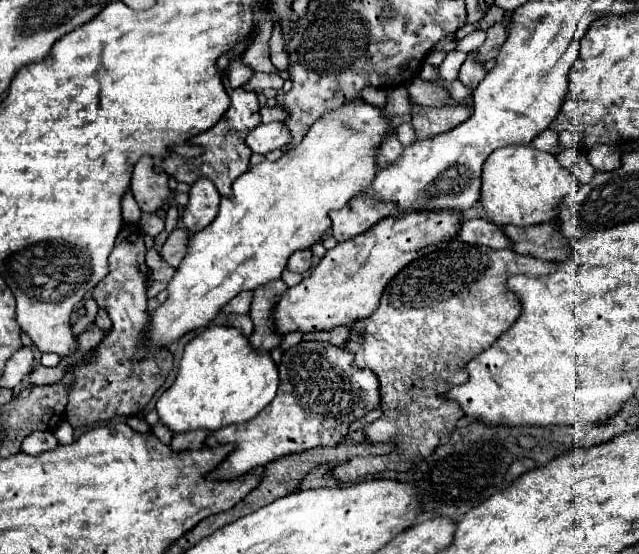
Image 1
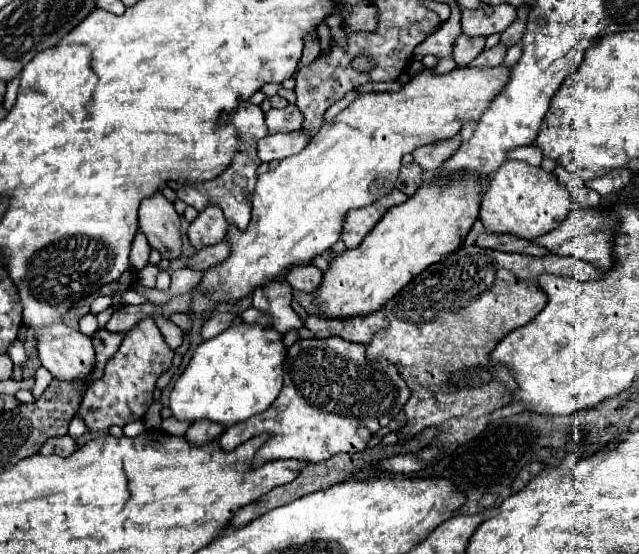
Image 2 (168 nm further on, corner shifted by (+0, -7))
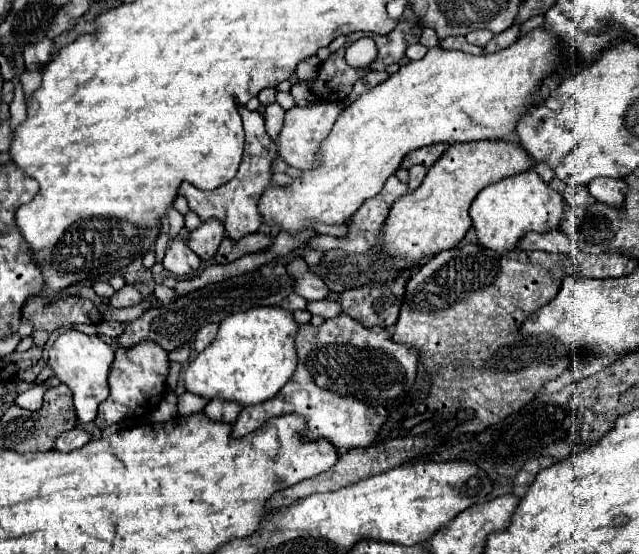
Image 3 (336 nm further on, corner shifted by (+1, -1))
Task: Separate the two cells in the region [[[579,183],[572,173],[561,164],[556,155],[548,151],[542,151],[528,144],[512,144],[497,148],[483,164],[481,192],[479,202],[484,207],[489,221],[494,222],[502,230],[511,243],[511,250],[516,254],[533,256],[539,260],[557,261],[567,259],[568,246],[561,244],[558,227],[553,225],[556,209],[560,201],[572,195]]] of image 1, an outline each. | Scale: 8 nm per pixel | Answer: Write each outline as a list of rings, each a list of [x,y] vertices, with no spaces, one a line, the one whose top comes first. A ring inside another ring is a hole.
[[[512,144],[497,148],[483,164],[481,192],[479,202],[484,207],[489,221],[497,226],[516,225],[518,227],[531,226],[553,221],[560,201],[572,195],[579,183],[572,173],[561,164],[556,155],[542,151],[528,144]]]
[[[553,221],[524,227],[506,225],[502,230],[510,240],[511,250],[516,254],[555,264],[569,255],[568,246],[561,244],[558,227],[553,225]]]

